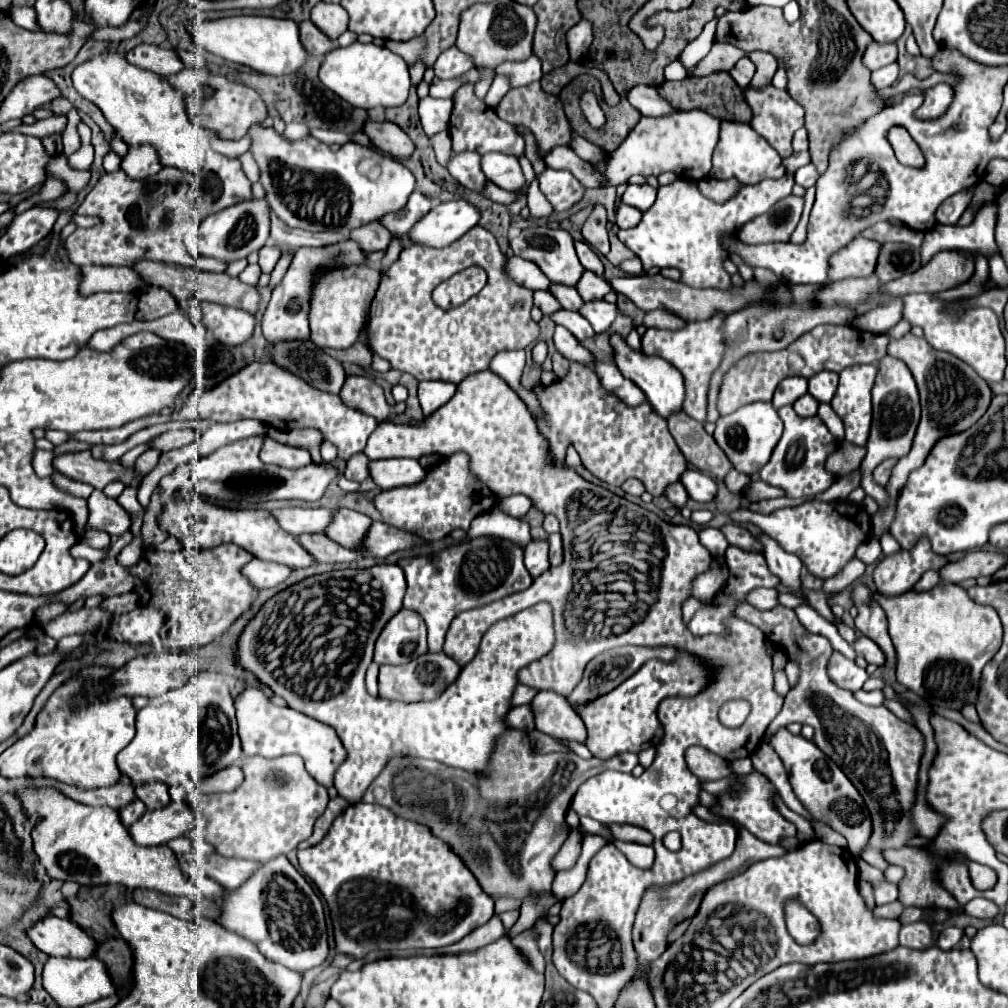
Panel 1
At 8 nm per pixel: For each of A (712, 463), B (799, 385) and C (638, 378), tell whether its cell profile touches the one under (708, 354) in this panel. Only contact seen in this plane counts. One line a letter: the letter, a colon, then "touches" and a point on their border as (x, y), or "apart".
A: touches (692, 418)
B: apart
C: touches (672, 366)

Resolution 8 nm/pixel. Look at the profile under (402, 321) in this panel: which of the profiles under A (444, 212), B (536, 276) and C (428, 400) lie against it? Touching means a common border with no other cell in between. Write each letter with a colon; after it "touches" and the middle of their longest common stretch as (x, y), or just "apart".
A: touches (448, 243)
B: touches (514, 279)
C: touches (438, 380)

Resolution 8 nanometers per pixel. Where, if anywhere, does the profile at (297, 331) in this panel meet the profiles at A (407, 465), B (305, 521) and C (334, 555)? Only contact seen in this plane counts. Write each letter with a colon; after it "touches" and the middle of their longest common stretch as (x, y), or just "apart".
A: apart
B: apart
C: apart

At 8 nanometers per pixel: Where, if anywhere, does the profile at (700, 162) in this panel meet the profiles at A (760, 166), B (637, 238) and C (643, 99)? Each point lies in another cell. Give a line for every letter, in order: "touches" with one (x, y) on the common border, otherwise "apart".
A: touches (715, 147)
B: touches (687, 179)
C: touches (659, 117)

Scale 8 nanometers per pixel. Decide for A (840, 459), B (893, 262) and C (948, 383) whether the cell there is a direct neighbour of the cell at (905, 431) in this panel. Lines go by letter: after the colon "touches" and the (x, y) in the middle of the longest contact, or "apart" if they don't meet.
A: touches (863, 457)
B: apart
C: touches (918, 398)

